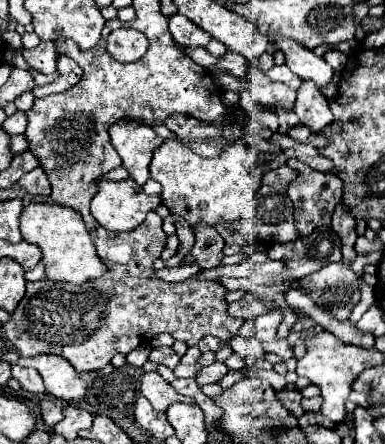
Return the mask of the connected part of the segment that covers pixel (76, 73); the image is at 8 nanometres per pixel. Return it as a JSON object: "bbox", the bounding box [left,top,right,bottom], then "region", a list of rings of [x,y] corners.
{"bbox":[34,55,82,97],"region":[[[66,55],[58,57],[58,73],[60,79],[56,79],[54,83],[48,83],[46,87],[34,87],[34,97],[46,97],[50,93],[62,93],[70,87],[74,87],[80,79],[82,79],[82,69]]]}

